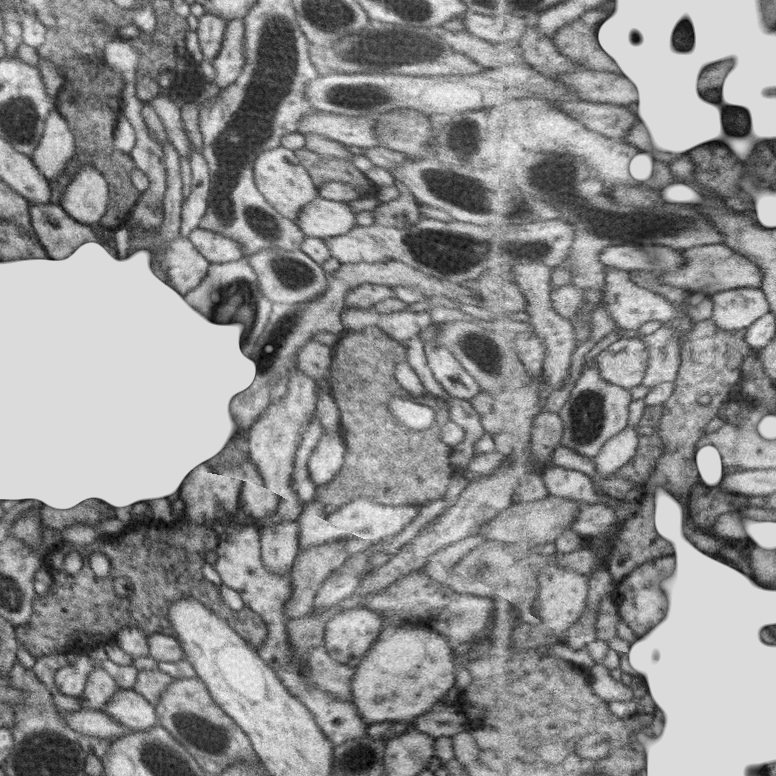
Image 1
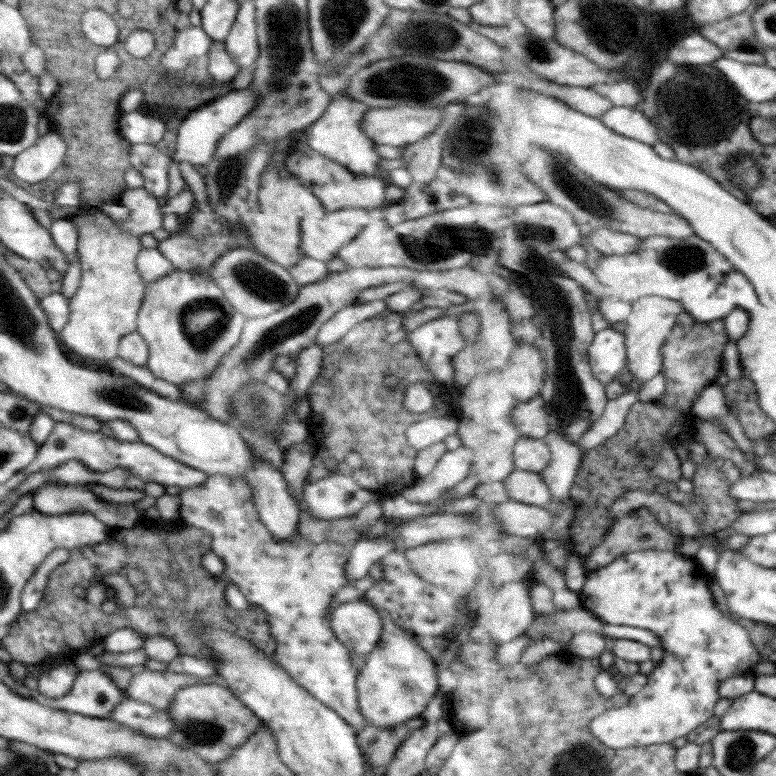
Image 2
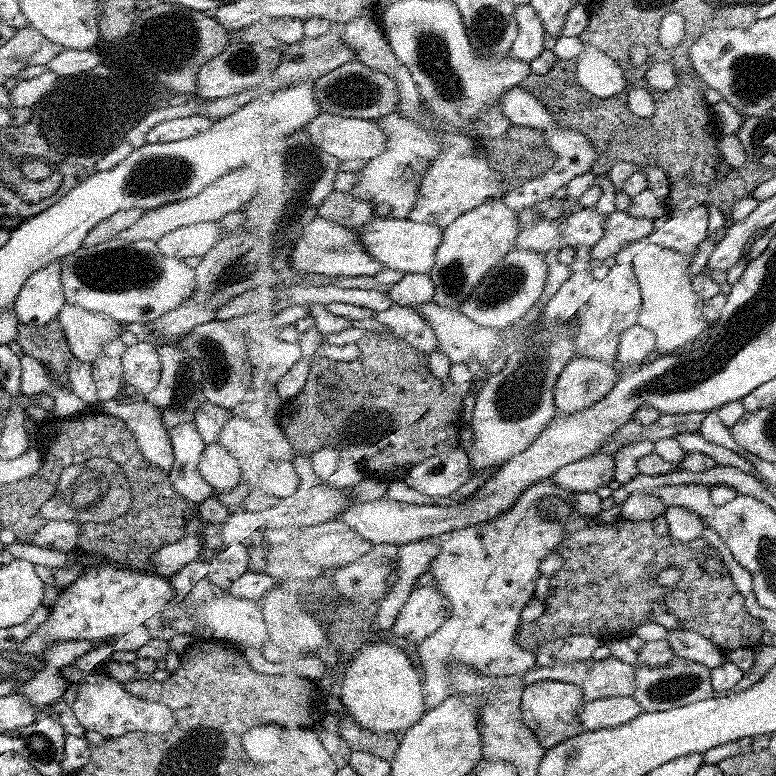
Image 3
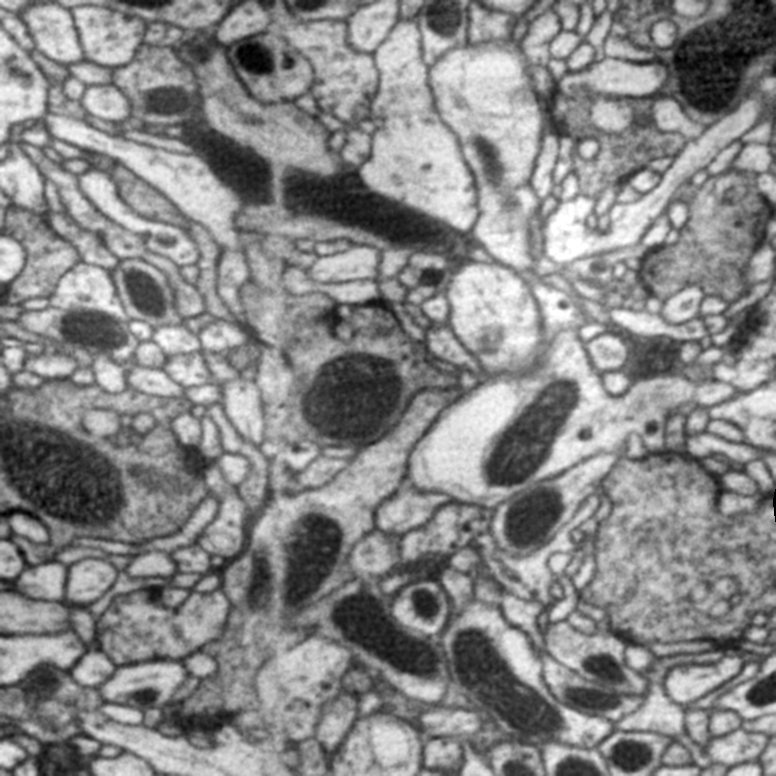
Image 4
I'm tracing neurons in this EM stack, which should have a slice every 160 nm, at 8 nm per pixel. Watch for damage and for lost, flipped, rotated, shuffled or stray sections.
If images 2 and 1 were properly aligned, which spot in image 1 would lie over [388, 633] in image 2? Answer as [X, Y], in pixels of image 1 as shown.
[391, 641]

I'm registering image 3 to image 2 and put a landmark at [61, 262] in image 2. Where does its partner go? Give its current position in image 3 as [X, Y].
[715, 253]

